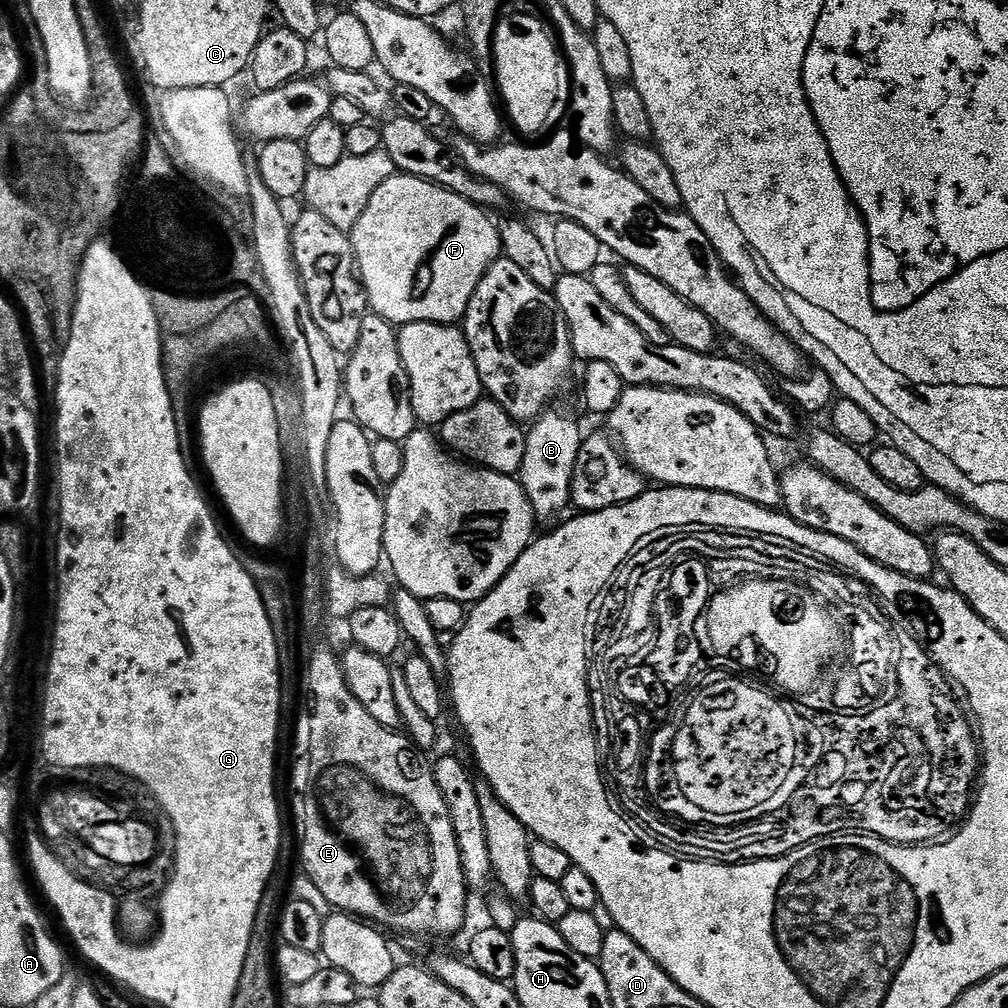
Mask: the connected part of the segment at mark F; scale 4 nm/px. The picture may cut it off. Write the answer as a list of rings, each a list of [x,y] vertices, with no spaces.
[[[397,174],[391,176],[370,198],[370,202],[358,218],[356,225],[350,230],[350,239],[352,241],[352,253],[356,255],[356,271],[360,277],[361,285],[364,289],[364,297],[368,300],[368,307],[375,315],[388,320],[394,326],[403,326],[405,324],[451,324],[463,321],[470,298],[482,280],[486,270],[491,264],[501,259],[502,253],[500,243],[498,242],[498,230],[495,223],[490,219],[489,213],[481,208],[479,204],[472,204],[466,198],[454,194],[450,189],[444,188],[441,184],[435,184],[429,180],[423,180],[417,176],[406,176]]]

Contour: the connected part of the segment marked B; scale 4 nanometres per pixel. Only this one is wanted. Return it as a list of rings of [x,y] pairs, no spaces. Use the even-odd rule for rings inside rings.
[[[545,410],[531,421],[524,437],[526,454],[518,473],[520,485],[537,517],[556,516],[569,507],[572,493],[574,462],[582,443],[582,431],[564,412]]]

